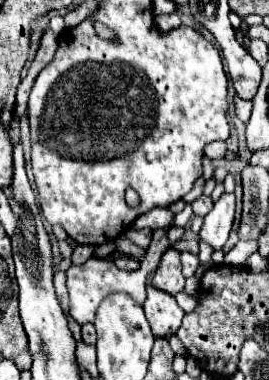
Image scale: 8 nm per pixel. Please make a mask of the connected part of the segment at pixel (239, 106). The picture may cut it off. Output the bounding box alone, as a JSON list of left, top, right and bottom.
[234,95,253,123]

